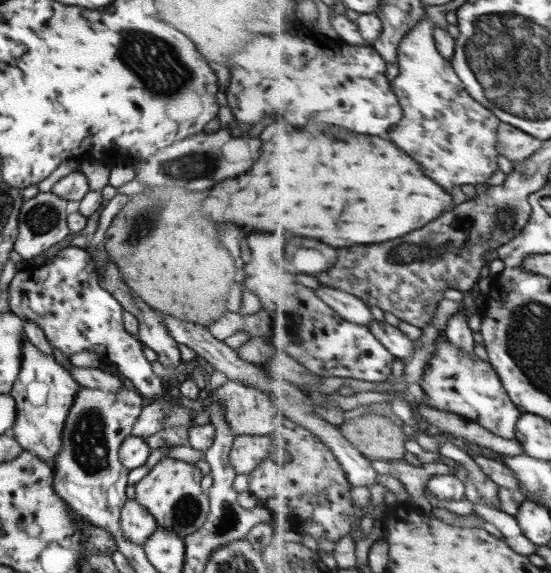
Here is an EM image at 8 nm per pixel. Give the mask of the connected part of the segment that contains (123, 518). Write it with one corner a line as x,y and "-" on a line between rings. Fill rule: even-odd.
133,498
126,499
120,509
119,527
127,541
142,546
155,531
156,523
153,516

